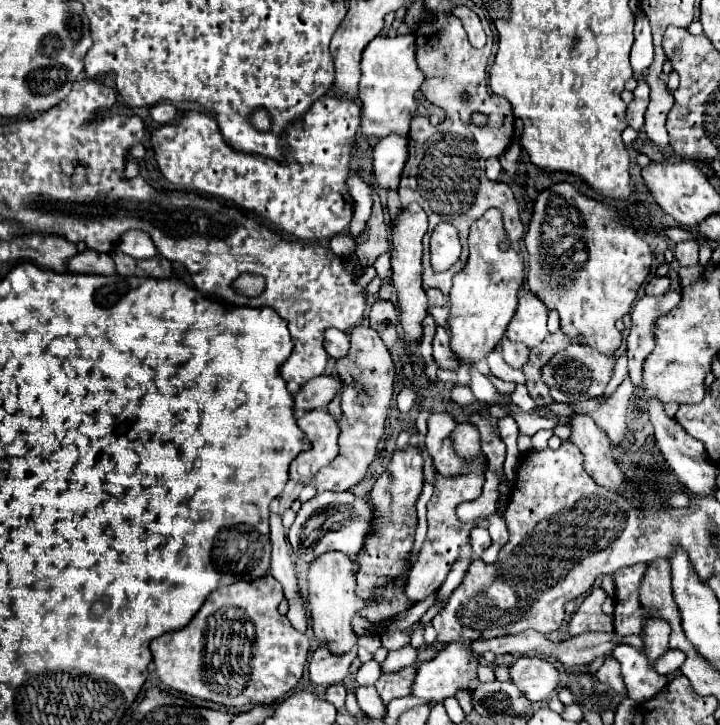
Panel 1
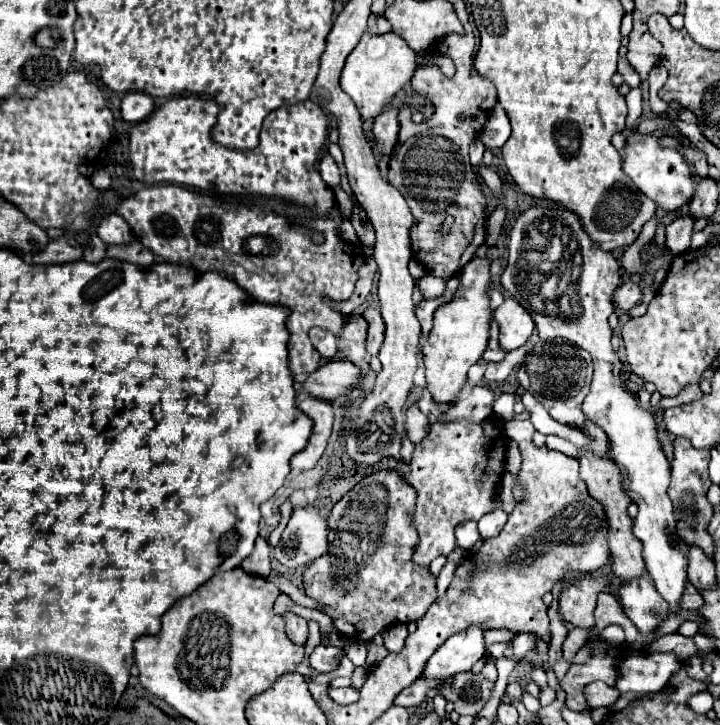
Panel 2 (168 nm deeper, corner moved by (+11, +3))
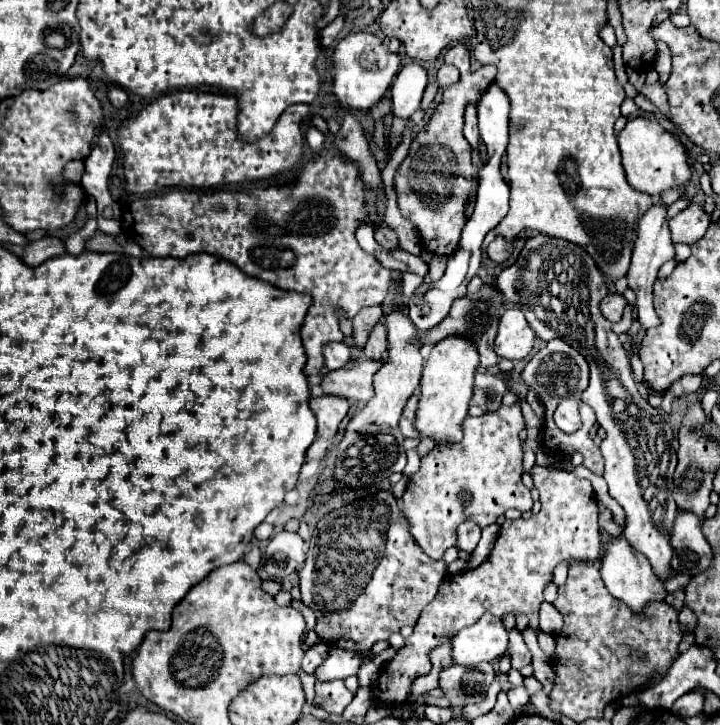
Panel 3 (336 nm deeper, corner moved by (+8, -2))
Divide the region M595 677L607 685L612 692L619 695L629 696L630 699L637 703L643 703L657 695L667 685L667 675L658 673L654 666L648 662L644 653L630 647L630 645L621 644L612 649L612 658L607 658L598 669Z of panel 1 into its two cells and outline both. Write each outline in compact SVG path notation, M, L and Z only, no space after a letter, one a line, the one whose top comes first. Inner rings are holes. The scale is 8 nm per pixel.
M621 644L614 647L612 658L620 663L626 696L637 703L651 699L668 683L667 675L658 673L648 662L646 655L630 645Z
M607 658L598 669L595 677L607 685L612 692L626 696L625 683L621 674L620 663L615 658Z

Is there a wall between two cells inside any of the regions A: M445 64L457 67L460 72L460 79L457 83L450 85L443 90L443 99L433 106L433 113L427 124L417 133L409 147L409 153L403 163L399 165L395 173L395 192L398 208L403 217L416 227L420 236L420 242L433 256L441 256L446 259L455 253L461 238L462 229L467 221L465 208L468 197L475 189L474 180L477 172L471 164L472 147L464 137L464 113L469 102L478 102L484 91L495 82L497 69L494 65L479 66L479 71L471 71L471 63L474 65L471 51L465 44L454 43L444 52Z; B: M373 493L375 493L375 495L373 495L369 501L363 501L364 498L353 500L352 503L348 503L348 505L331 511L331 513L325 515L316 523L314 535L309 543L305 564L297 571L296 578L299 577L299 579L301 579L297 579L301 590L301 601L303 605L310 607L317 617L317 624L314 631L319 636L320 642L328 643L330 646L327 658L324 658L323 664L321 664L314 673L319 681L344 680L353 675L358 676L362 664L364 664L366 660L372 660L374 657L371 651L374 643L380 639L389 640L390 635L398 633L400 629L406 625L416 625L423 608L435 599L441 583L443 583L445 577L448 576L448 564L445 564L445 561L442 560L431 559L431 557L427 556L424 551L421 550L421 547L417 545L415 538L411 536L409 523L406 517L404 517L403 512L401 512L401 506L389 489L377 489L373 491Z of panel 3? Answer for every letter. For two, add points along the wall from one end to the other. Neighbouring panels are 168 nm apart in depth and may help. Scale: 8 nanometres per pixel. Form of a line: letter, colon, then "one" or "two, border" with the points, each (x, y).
A: one
B: two, border (330, 647), (337, 646), (359, 651), (370, 650)

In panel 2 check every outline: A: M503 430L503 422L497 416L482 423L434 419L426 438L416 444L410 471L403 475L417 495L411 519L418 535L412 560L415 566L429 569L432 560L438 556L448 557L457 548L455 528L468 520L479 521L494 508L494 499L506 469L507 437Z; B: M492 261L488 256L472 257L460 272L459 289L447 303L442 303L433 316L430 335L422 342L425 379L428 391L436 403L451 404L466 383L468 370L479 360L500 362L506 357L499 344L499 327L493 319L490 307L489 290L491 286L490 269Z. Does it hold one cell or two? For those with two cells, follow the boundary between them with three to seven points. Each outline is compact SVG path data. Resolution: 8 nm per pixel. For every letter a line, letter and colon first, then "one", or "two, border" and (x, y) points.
A: one
B: two, border (493, 319), (489, 325), (488, 341), (481, 356), (482, 358)

